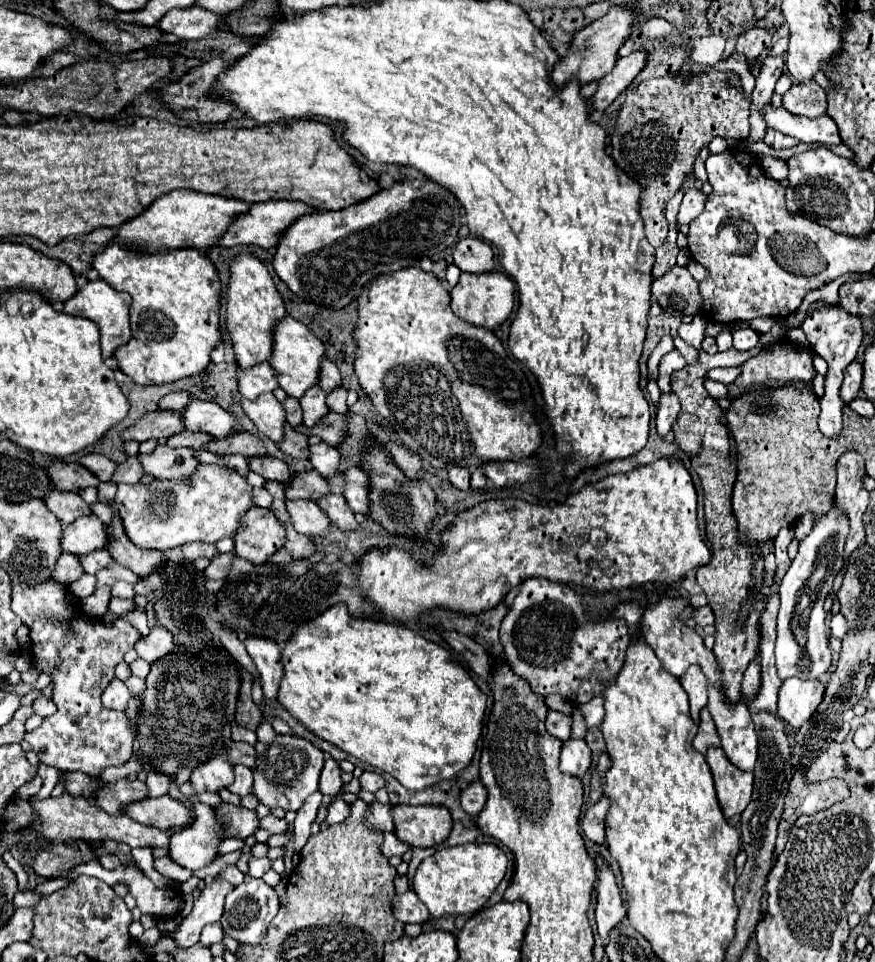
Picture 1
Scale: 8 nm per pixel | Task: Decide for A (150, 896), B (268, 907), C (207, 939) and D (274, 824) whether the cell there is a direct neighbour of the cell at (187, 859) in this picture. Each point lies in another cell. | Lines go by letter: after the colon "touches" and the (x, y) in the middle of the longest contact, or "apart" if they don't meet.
A: apart
B: apart
C: apart
D: apart

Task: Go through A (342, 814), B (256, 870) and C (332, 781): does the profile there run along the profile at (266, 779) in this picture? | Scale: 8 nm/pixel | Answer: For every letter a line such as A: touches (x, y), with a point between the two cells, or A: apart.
A: apart
B: apart
C: touches (319, 775)

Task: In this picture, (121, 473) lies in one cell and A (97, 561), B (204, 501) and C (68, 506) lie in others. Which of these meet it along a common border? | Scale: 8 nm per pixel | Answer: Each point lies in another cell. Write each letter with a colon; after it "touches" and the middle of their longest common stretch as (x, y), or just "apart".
A: apart
B: touches (128, 483)
C: apart

